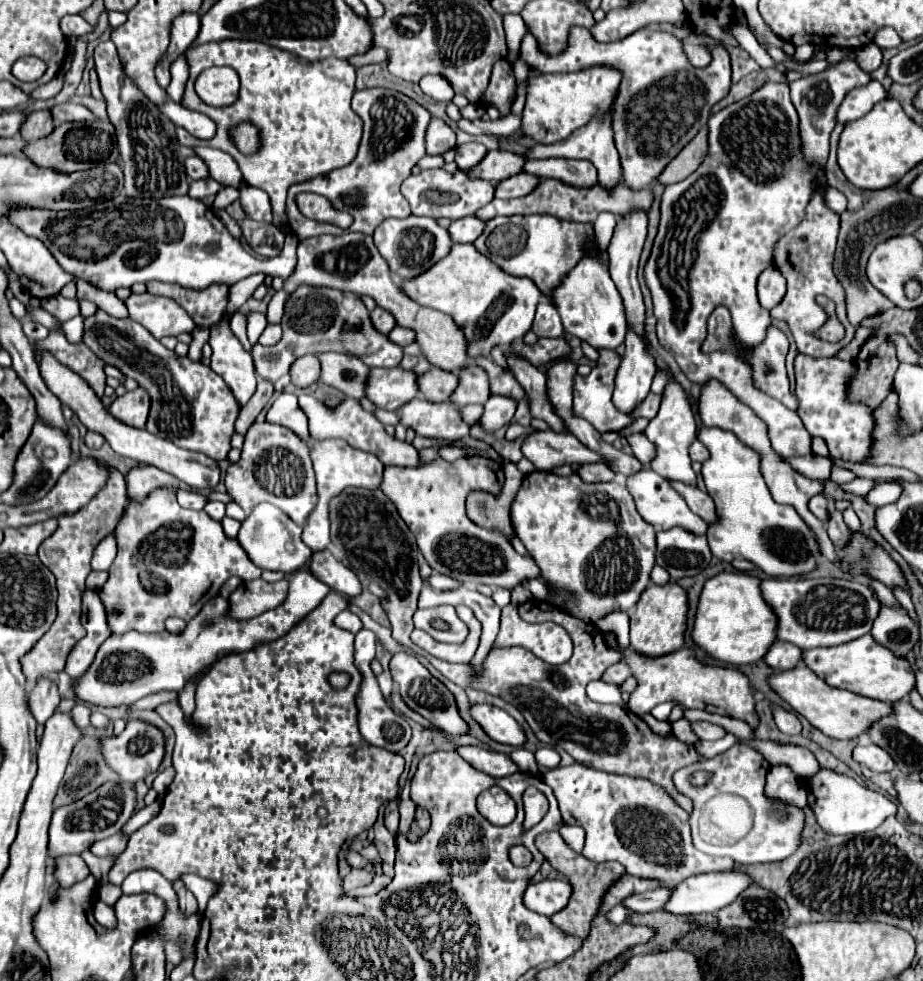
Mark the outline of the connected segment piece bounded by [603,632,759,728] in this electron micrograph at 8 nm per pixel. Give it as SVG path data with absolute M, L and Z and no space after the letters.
M605 632L605 644L611 650L623 654L623 658L617 664L609 667L609 672L605 672L603 680L619 685L629 676L637 680L637 688L633 690L629 698L631 712L643 714L643 712L651 712L651 708L655 708L659 702L681 702L687 708L699 708L705 712L739 718L739 720L745 720L751 728L757 728L759 718L755 712L755 700L751 694L751 686L749 686L747 676L741 674L739 670L707 664L695 658L695 650L691 648L681 648L681 650L675 650L663 656L643 656L635 652L631 646L619 648L617 638L609 632Z

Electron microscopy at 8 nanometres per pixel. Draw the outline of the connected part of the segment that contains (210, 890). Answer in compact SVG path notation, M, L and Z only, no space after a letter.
M185 874L183 876L183 882L187 884L187 888L195 894L195 898L199 900L199 912L205 912L205 906L209 902L209 898L217 892L219 884L213 882L213 880L205 880L205 878L199 878L199 876L193 876L193 874Z

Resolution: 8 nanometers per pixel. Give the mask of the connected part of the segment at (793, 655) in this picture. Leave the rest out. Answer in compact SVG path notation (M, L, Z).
M775 642L765 656L765 662L775 670L791 670L799 666L801 660L803 660L803 650L789 642Z

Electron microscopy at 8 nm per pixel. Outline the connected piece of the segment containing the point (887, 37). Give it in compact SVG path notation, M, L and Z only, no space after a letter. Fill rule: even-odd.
M881 28L877 34L875 34L875 40L873 40L879 48L897 48L901 46L901 40L899 40L899 34L893 30L893 28Z

